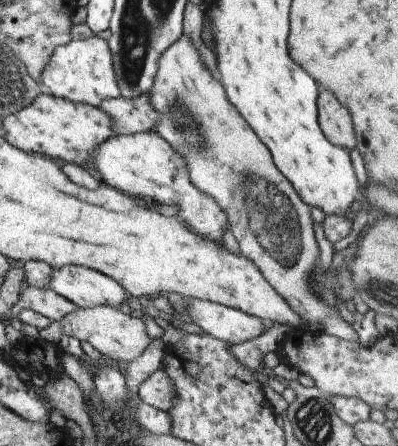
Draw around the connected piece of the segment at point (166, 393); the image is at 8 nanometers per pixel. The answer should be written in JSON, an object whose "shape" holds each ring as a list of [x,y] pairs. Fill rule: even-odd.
{"shape":[[[160,367],[139,385],[137,397],[139,397],[140,403],[165,412],[173,405],[175,387]]]}

